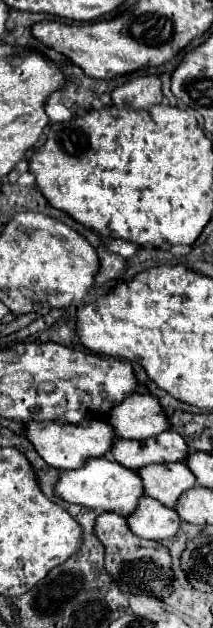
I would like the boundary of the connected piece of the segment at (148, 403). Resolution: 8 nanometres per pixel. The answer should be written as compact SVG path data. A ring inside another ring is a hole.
M128 394L120 406L112 408L106 420L118 438L144 440L170 430L168 418L158 400L150 394Z

